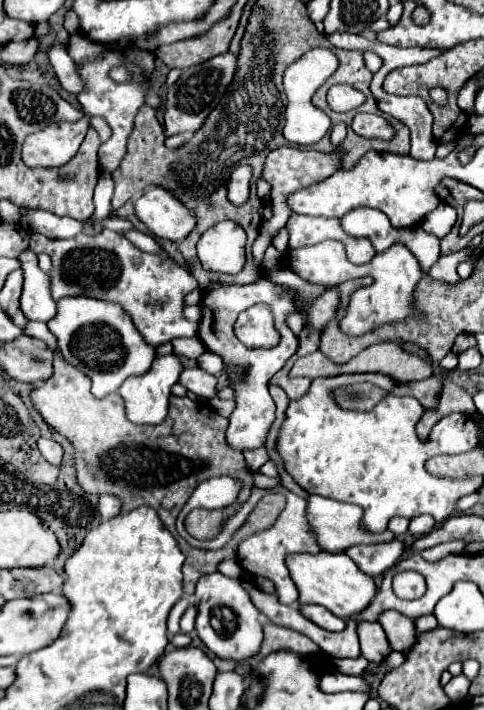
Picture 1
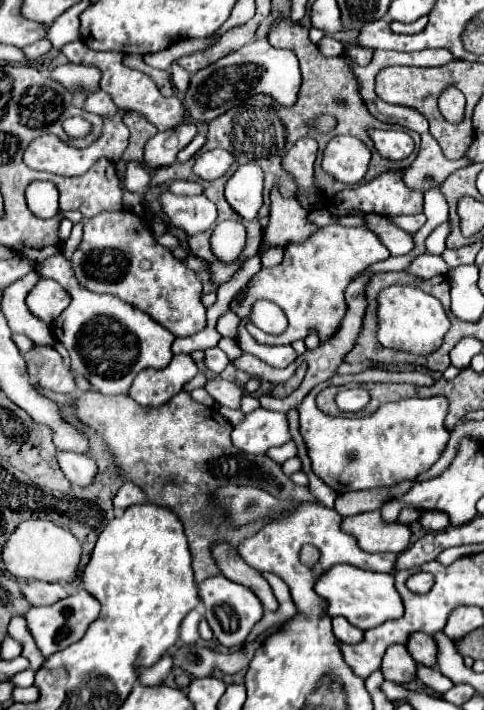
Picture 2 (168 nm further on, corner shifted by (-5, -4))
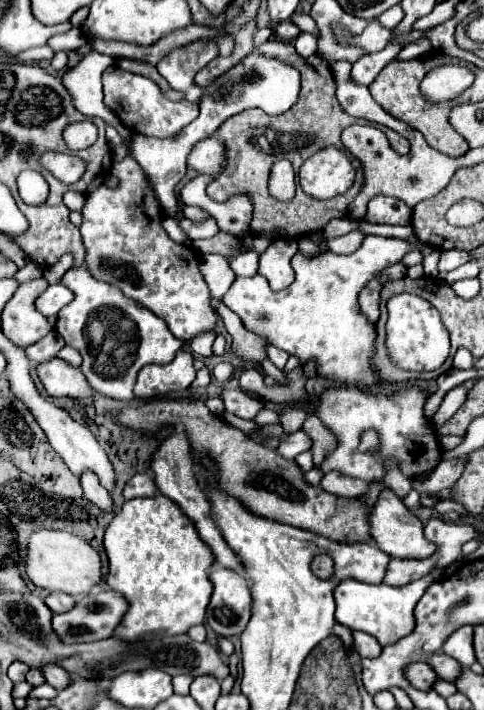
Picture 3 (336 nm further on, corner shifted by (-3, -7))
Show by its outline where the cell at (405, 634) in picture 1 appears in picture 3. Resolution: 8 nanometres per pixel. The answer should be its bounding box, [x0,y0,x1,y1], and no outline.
[429,652,463,682]

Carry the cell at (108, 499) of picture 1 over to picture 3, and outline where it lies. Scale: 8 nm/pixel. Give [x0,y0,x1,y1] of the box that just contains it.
[123,472,155,500]

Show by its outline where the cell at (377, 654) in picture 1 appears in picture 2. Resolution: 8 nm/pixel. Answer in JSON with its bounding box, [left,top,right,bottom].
[381,643,417,683]

